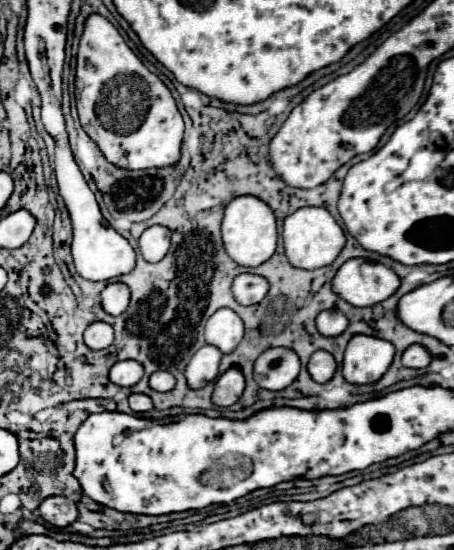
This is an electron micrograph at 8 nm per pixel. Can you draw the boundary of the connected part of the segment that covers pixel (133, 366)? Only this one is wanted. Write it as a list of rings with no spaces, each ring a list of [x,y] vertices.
[[[116,362],[110,368],[110,382],[120,386],[120,388],[132,388],[134,384],[138,384],[138,380],[142,378],[142,366],[138,366],[138,362]]]

